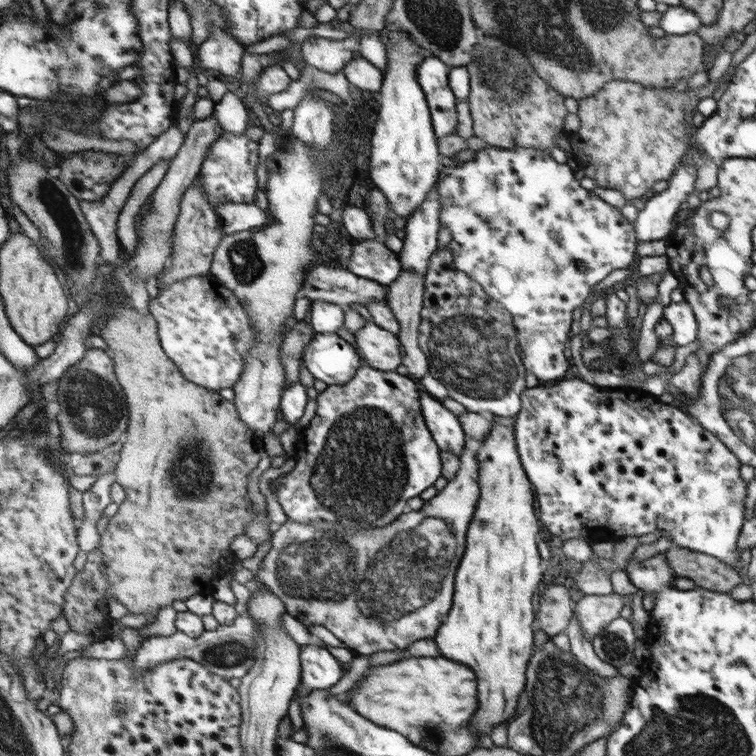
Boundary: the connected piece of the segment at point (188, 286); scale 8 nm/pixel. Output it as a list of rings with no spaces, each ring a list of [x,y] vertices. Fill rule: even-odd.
[[[211,275],[176,281],[149,301],[149,312],[158,326],[158,338],[182,374],[208,390],[234,388],[245,370],[248,351],[256,338],[250,315],[234,292]]]

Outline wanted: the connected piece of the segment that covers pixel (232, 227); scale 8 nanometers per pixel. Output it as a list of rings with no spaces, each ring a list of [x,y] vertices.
[[[226,201],[218,203],[217,214],[220,216],[221,230],[224,235],[249,231],[250,228],[262,228],[272,223],[270,210],[262,210],[254,203]]]

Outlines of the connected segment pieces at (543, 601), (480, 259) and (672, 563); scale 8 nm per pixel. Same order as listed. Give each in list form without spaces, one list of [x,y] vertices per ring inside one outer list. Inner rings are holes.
[[[559,581],[542,592],[538,606],[538,630],[546,632],[549,637],[565,632],[572,614],[570,585]]]
[[[486,146],[476,152],[475,158],[470,162],[463,163],[455,167],[441,166],[436,184],[438,185],[438,195],[440,195],[440,228],[448,228],[452,235],[452,240],[446,245],[452,249],[454,262],[458,269],[464,271],[470,277],[481,283],[482,288],[490,297],[502,304],[505,310],[514,317],[514,325],[517,326],[518,341],[522,345],[522,358],[525,359],[526,370],[530,370],[538,378],[541,386],[554,384],[557,380],[563,380],[568,370],[568,362],[564,358],[564,342],[568,340],[570,324],[572,324],[572,312],[584,304],[584,300],[590,294],[590,288],[598,284],[598,280],[604,280],[612,270],[618,268],[630,268],[636,256],[636,240],[634,240],[634,228],[618,208],[606,203],[594,192],[580,188],[578,180],[574,178],[572,170],[567,164],[558,164],[550,158],[550,152],[538,150],[538,148],[516,148],[516,150],[503,149],[498,147]],[[577,262],[586,266],[587,270],[581,272]]]
[[[677,546],[666,553],[667,566],[676,578],[688,578],[696,587],[730,592],[743,584],[743,579],[724,562],[713,556]]]

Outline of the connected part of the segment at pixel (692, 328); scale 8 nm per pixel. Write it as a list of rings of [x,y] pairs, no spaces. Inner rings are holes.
[[[686,301],[675,302],[664,308],[663,319],[672,326],[671,342],[677,346],[686,346],[697,339],[698,323],[693,309]]]

